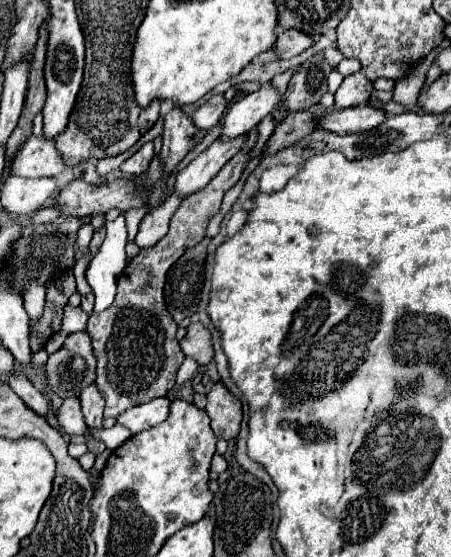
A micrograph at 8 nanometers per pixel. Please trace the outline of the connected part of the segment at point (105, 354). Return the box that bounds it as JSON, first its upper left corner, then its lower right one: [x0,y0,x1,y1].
[86,128,258,418]

